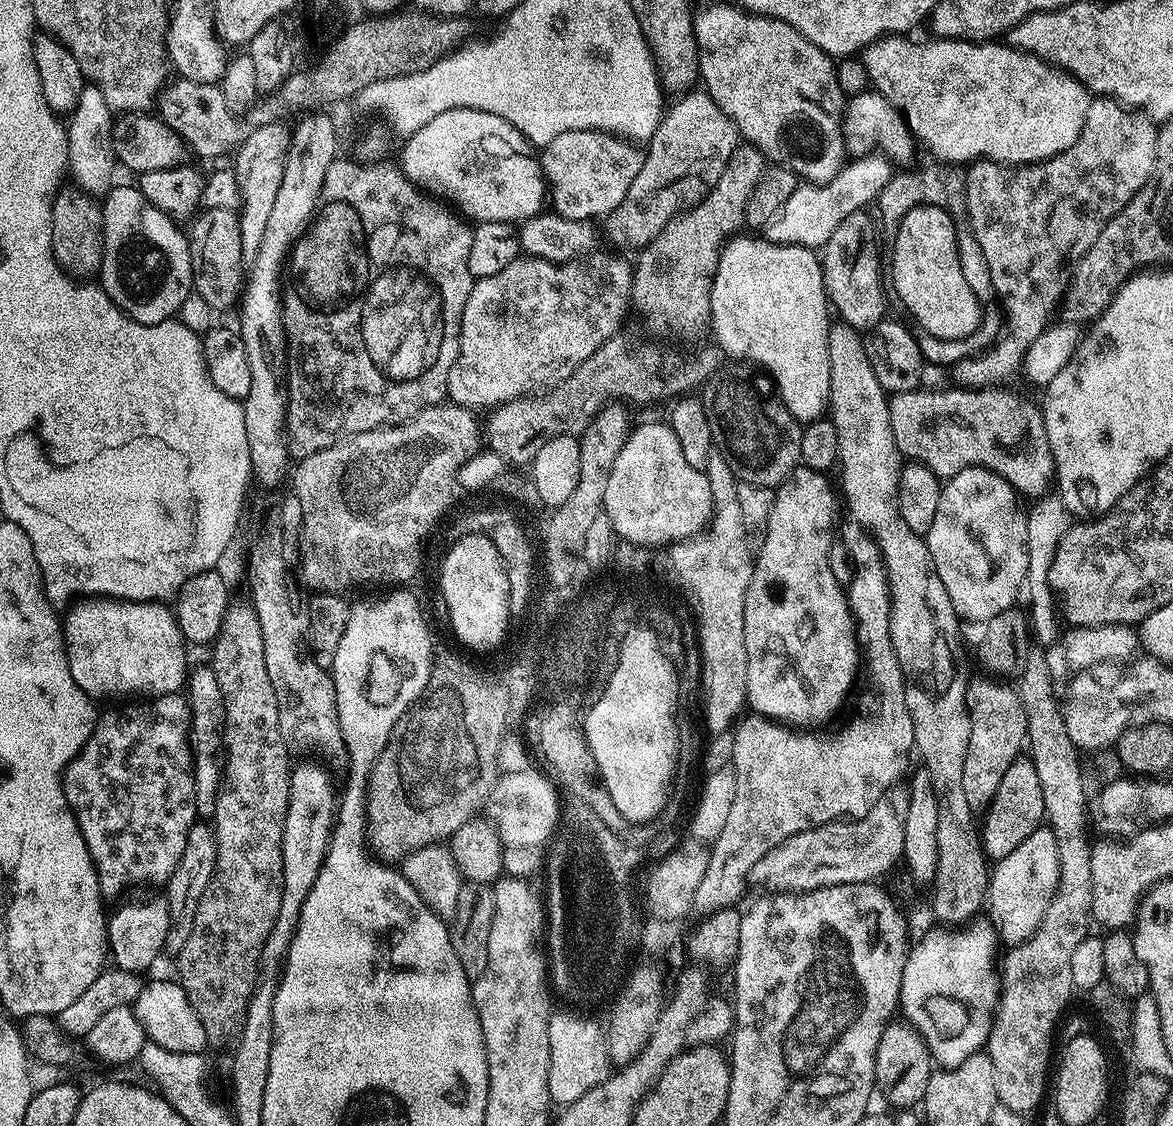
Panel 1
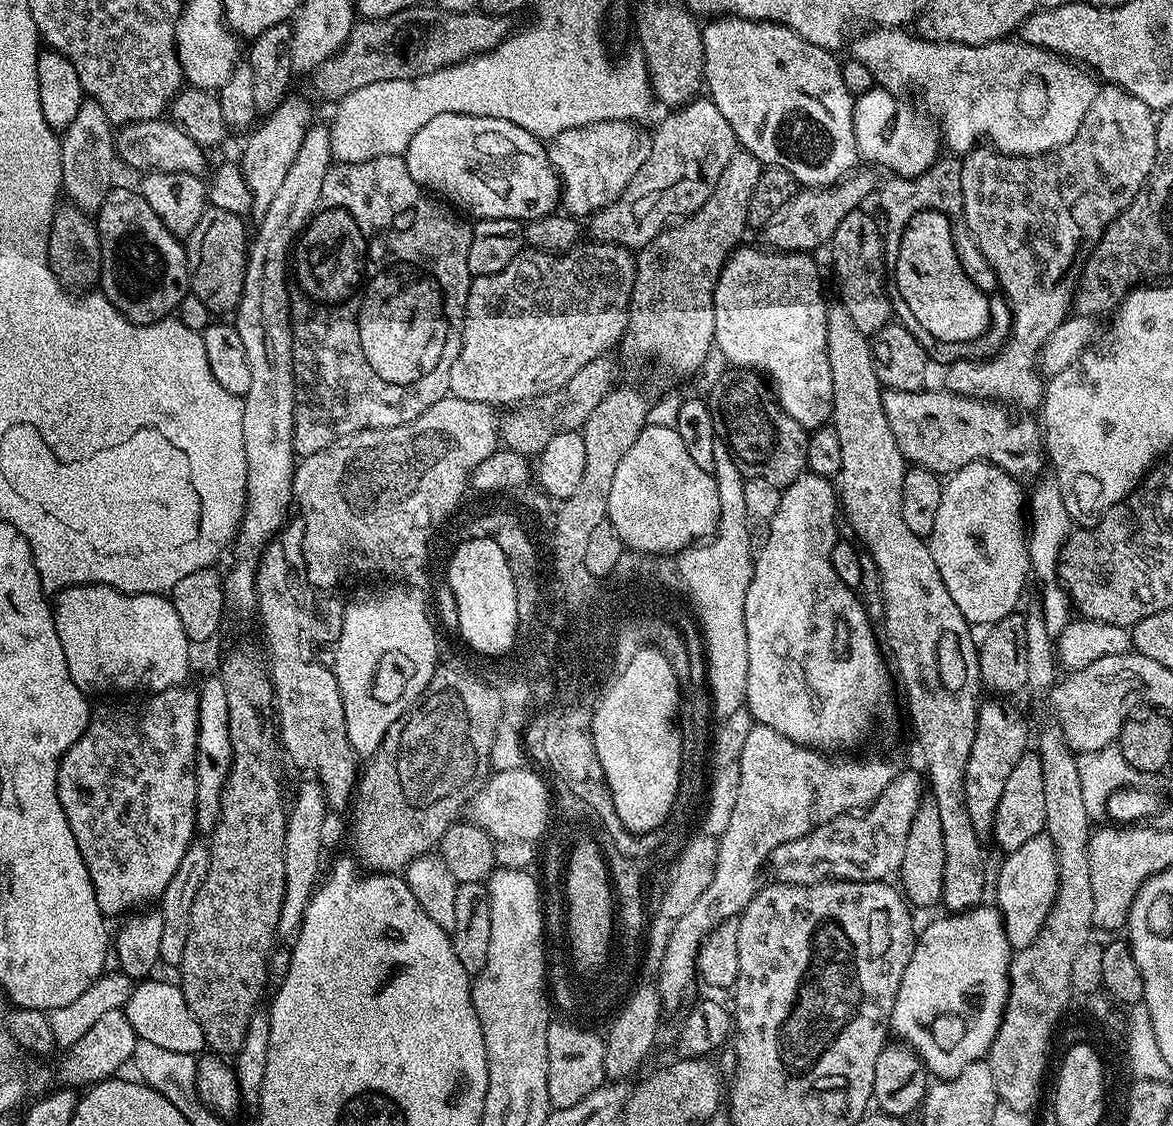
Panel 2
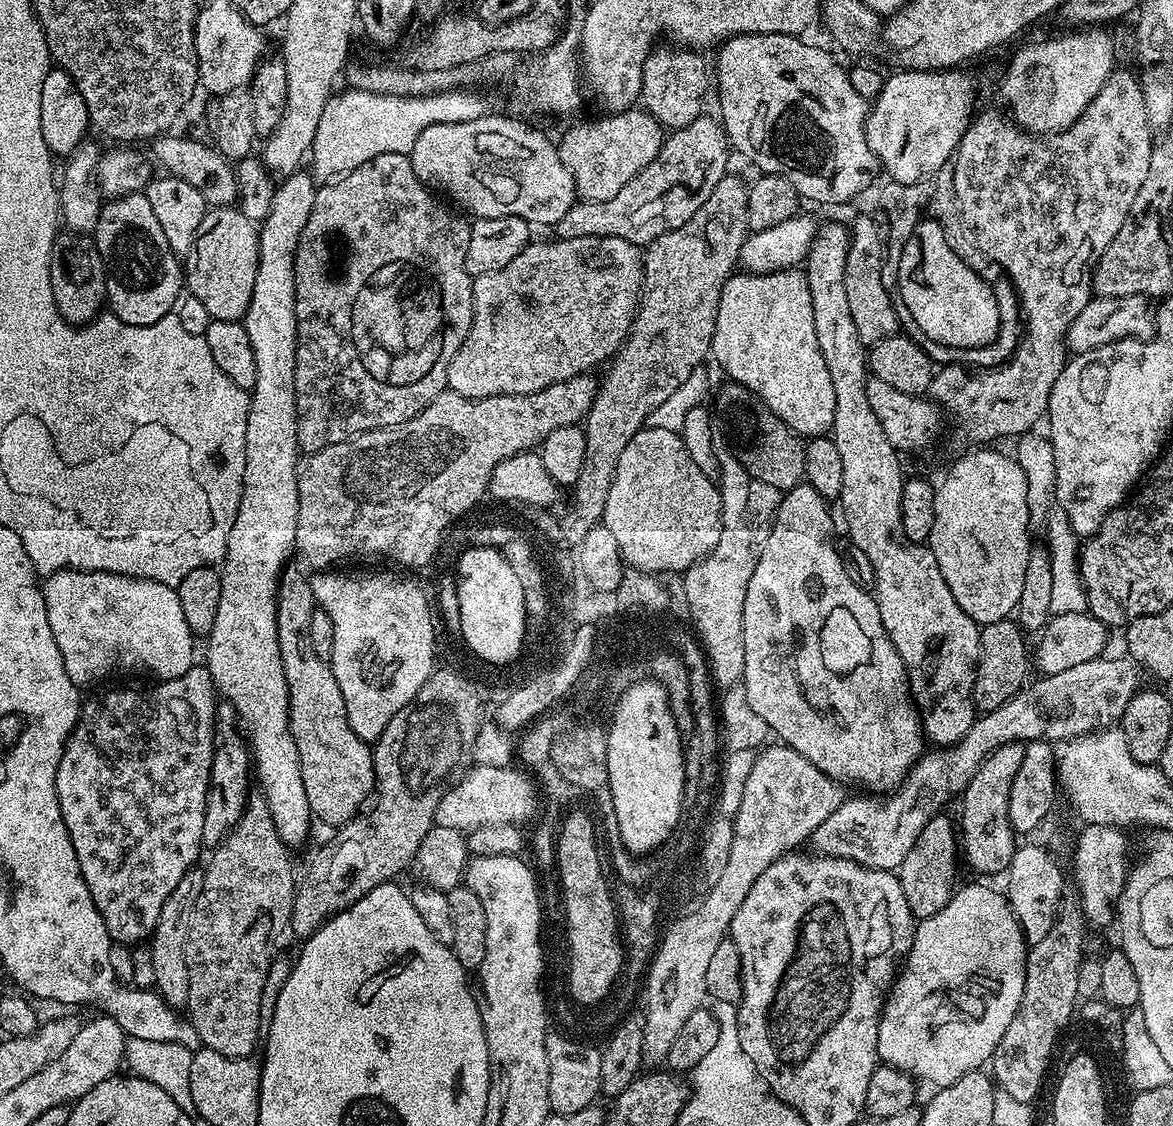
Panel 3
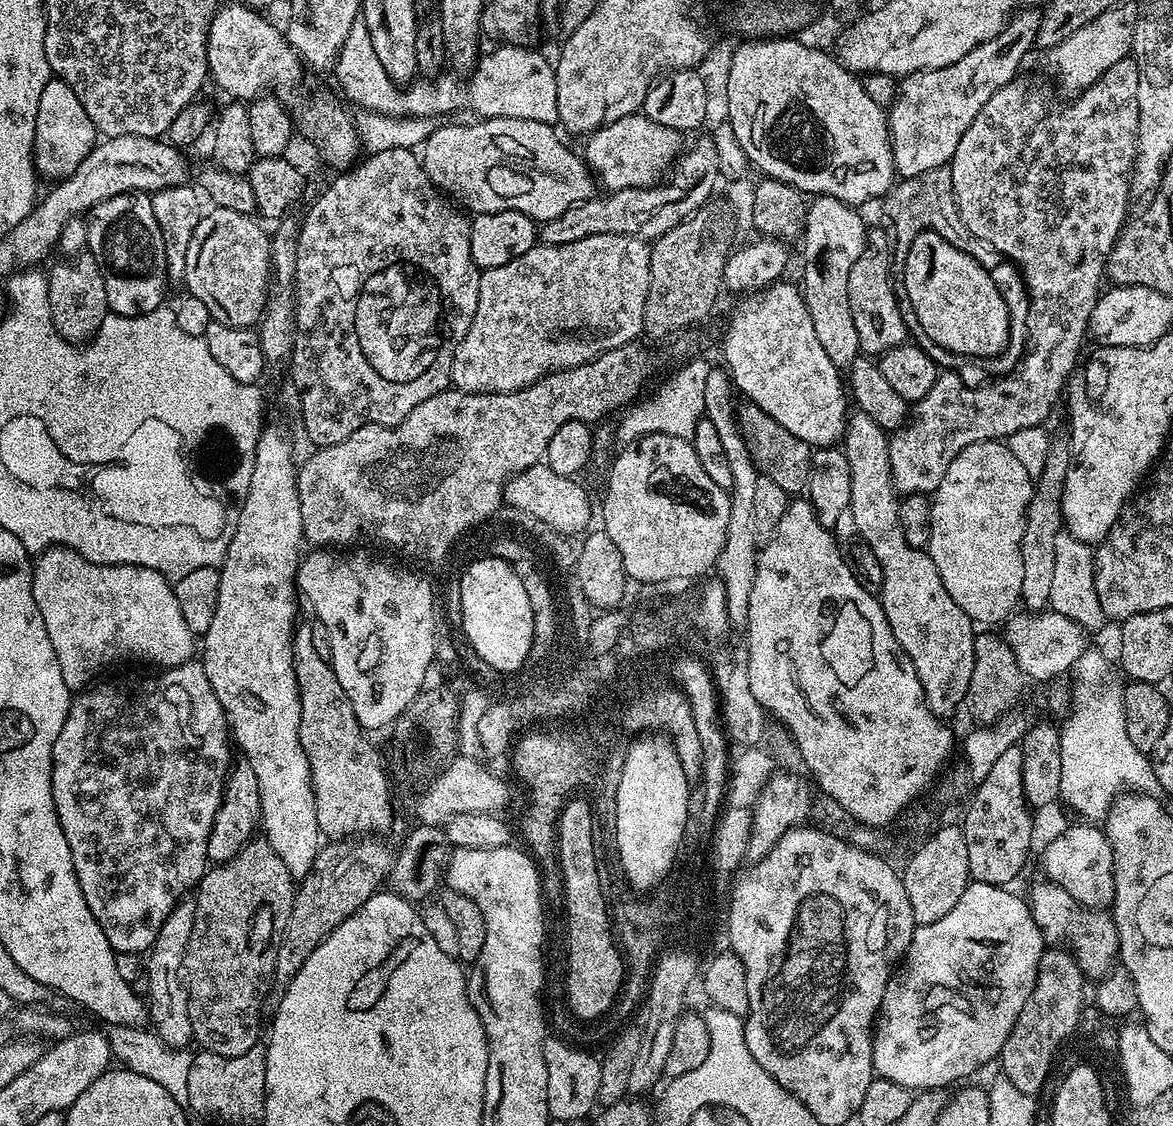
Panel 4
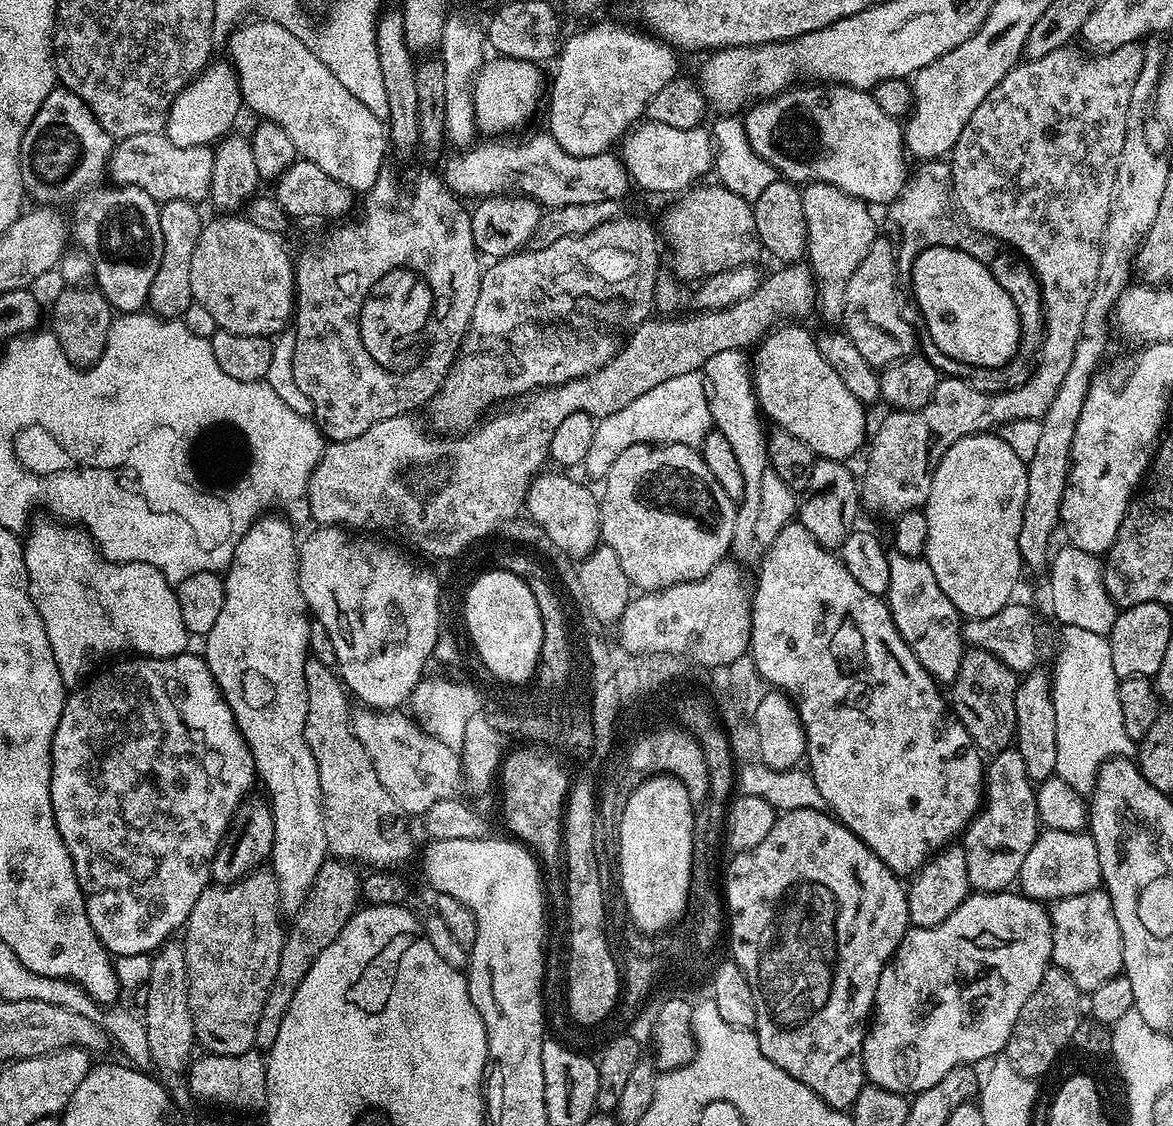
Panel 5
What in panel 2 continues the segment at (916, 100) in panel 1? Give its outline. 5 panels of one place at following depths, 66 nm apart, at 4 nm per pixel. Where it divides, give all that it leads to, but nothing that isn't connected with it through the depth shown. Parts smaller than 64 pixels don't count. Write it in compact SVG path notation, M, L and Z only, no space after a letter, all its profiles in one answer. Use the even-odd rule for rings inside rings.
M873 27L865 32L868 32L865 36L851 41L851 59L867 66L877 85L887 92L917 92L925 106L940 119L939 135L952 154L971 152L983 141L980 140L983 136L991 147L1005 156L1043 156L1045 152L1053 152L1066 146L1078 134L1078 126L1082 126L1082 118L1086 118L1086 110L1090 110L1090 102L1094 102L1098 91L1097 81L1079 63L1047 48L1027 42L1019 44L1016 38L989 44L938 44L915 35L912 37L904 28Z

